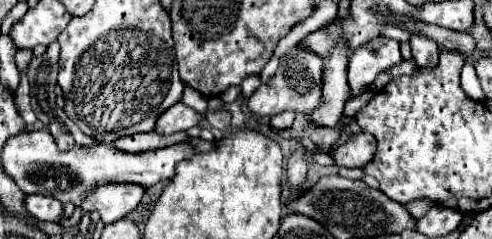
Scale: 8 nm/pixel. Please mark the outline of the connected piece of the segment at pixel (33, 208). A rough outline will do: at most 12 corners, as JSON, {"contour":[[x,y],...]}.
{"contour":[[43,194],[25,196],[37,220],[59,222],[61,202]]}

